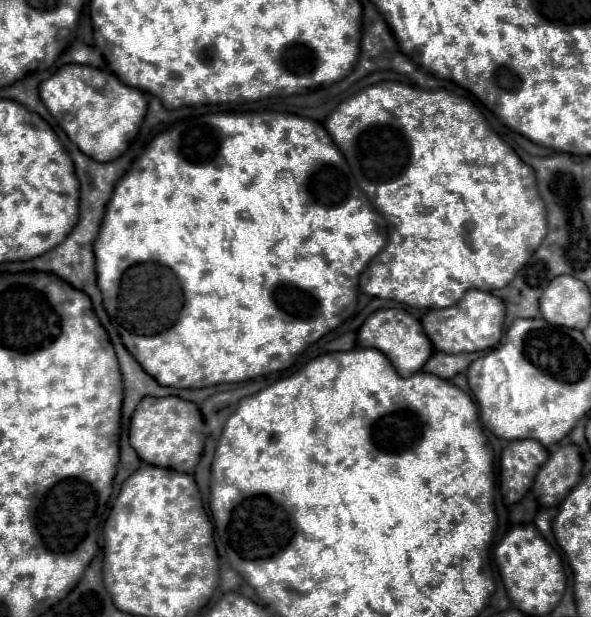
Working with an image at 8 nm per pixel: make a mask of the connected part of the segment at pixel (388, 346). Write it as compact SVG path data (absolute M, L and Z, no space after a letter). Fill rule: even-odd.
M389 308L389 310L373 312L359 328L357 346L359 348L375 348L375 350L383 352L395 366L397 374L403 378L419 372L423 368L423 364L427 362L427 358L433 354L433 346L431 346L429 338L423 334L421 322L403 308Z

